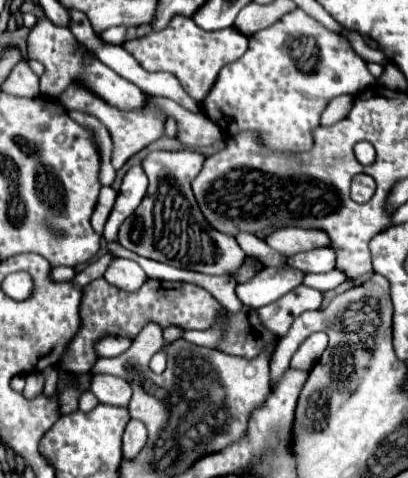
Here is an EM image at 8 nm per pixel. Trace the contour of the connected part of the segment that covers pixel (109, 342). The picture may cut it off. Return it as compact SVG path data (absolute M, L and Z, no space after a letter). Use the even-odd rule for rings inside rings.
M106 336L96 344L96 352L100 356L116 356L120 352L124 352L132 341L124 337ZM124 346L124 348L122 348Z

